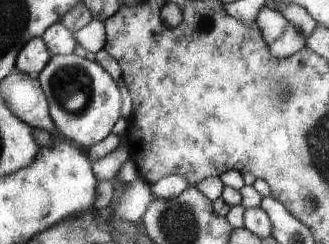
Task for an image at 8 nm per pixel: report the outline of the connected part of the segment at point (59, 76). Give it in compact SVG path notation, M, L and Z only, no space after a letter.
M51 54L47 66L37 76L47 95L52 119L58 131L75 144L87 151L92 145L105 139L121 117L123 93L116 81L97 62L87 60L75 54Z

